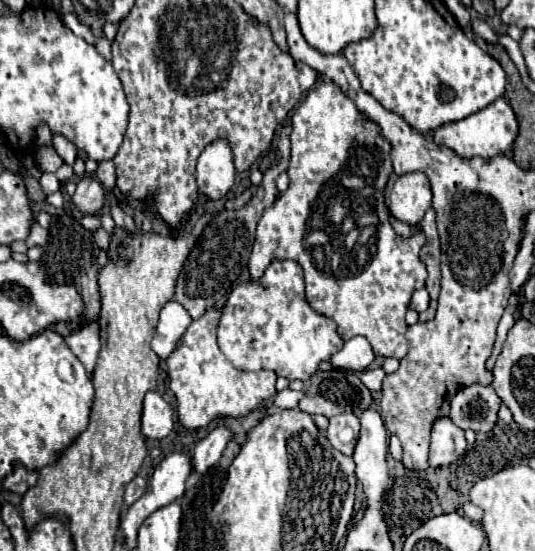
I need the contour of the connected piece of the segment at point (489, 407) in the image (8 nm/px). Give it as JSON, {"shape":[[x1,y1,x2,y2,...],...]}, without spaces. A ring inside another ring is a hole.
{"shape":[[471,384,471,386,465,386,463,392,459,390,453,400,451,400,451,412,449,412,449,418,463,430,471,428,475,432,489,432,493,426,495,426,495,420,497,420,497,410,499,410,499,396,495,392,495,388,489,384,489,386,483,386,483,384]]}

